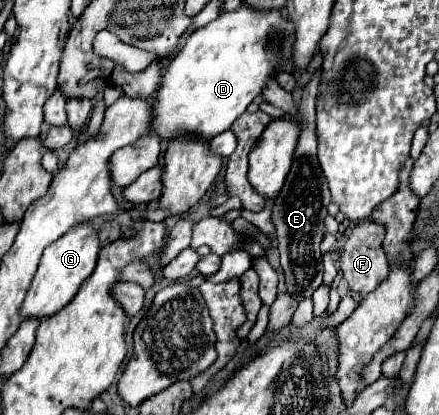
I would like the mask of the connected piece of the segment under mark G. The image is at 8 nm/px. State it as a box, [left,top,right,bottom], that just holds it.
[19,224,99,320]

